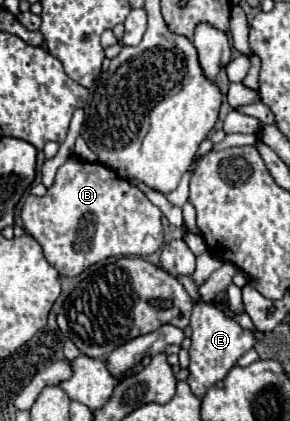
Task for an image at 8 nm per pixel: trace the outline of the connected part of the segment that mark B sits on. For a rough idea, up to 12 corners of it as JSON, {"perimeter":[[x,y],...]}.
{"perimeter":[[70,156],[24,230],[60,276],[164,242],[162,212]]}

